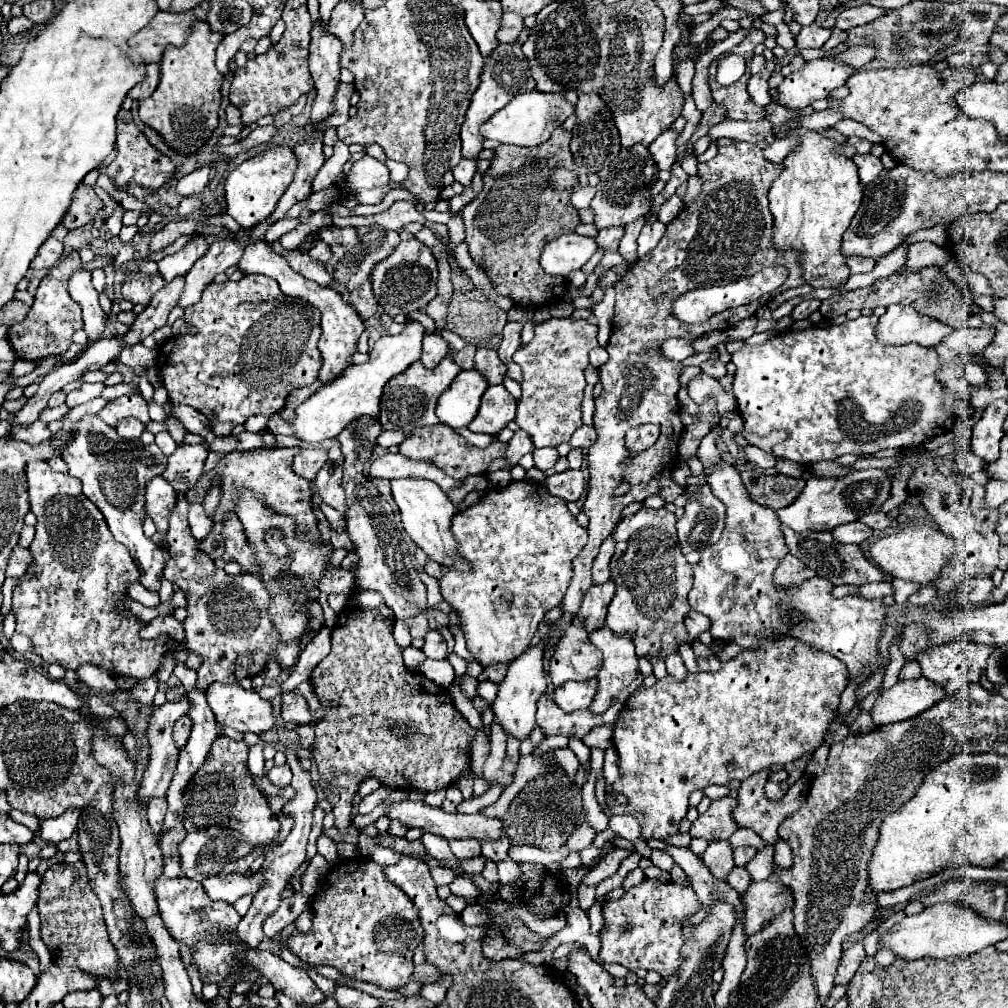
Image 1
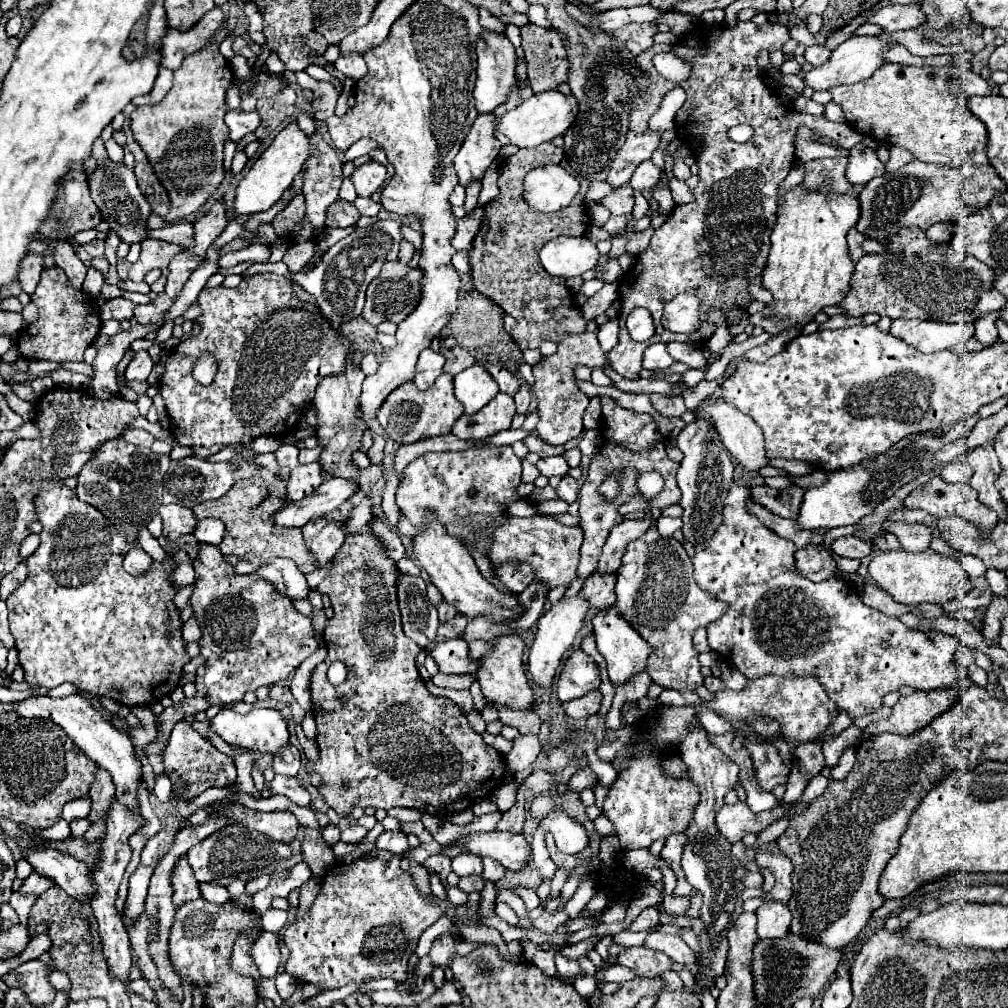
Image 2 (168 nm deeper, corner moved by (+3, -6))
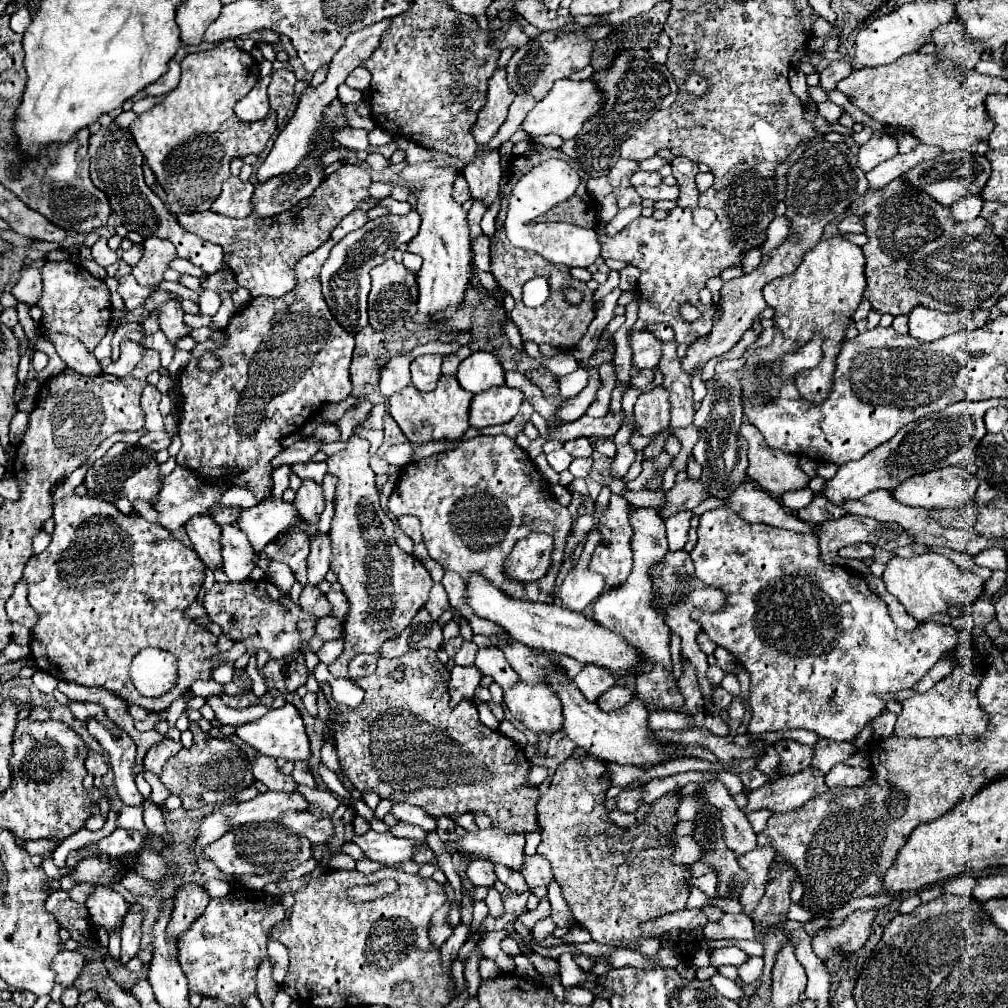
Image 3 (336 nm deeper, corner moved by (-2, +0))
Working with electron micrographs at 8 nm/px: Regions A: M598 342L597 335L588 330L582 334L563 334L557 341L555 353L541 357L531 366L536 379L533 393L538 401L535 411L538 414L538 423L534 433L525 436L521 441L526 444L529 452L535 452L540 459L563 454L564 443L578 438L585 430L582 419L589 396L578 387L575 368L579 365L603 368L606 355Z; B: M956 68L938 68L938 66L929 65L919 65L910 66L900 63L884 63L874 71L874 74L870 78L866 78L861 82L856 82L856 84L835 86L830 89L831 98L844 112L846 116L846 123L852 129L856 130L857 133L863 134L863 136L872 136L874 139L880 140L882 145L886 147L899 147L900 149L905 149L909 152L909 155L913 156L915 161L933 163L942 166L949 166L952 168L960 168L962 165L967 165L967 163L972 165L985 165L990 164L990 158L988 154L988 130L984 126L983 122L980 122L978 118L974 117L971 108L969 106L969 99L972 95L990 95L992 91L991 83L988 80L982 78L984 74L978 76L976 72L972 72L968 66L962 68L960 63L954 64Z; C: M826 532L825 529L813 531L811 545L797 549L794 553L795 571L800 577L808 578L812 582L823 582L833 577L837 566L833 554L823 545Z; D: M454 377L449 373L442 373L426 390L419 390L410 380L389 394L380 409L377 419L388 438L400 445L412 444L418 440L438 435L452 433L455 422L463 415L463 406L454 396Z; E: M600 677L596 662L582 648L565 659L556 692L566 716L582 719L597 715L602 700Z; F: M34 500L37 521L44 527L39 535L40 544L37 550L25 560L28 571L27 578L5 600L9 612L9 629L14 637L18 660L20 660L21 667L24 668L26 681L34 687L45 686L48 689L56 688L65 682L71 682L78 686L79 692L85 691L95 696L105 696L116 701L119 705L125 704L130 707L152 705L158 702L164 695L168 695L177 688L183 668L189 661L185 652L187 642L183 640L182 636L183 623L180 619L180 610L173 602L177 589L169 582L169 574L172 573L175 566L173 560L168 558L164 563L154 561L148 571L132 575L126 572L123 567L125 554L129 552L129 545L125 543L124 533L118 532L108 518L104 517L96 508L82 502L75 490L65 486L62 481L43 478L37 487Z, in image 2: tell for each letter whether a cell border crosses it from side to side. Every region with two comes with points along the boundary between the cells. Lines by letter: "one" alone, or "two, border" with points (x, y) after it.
A: two, border (534, 432), (547, 444), (562, 446)
B: one
C: one
D: one
E: two, border (598, 689), (591, 689), (579, 697), (561, 702)
F: one

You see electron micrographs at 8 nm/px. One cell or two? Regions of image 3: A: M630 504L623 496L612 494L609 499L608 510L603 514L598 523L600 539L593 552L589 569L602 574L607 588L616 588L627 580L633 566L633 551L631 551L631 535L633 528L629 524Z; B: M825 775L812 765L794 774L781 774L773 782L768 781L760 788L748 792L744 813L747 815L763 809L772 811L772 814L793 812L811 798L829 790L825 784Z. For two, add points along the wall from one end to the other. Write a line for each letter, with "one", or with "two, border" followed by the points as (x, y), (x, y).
A: one
B: one

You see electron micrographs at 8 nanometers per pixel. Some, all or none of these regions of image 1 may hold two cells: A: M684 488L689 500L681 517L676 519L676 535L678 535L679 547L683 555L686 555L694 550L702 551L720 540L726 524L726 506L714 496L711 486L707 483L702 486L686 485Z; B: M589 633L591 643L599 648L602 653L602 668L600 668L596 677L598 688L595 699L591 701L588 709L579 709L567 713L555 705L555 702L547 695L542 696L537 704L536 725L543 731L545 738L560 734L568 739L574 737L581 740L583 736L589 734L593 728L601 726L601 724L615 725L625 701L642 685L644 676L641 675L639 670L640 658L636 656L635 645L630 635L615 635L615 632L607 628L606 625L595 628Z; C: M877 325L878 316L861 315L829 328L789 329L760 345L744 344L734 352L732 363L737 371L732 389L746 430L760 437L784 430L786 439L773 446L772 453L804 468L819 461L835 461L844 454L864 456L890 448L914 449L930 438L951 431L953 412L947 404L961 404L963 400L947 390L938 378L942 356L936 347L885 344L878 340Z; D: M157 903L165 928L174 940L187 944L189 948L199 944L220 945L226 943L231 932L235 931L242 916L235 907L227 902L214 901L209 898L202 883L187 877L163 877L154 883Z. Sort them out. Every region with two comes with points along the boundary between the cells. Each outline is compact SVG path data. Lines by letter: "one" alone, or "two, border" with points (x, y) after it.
A: one
B: two, border (623, 703), (617, 701), (600, 713), (587, 709)
C: one
D: one

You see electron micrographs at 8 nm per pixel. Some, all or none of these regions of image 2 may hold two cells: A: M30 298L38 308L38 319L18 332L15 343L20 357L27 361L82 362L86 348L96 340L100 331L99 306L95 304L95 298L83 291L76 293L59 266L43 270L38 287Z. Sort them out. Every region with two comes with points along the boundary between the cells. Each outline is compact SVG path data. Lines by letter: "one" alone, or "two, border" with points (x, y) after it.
A: one

